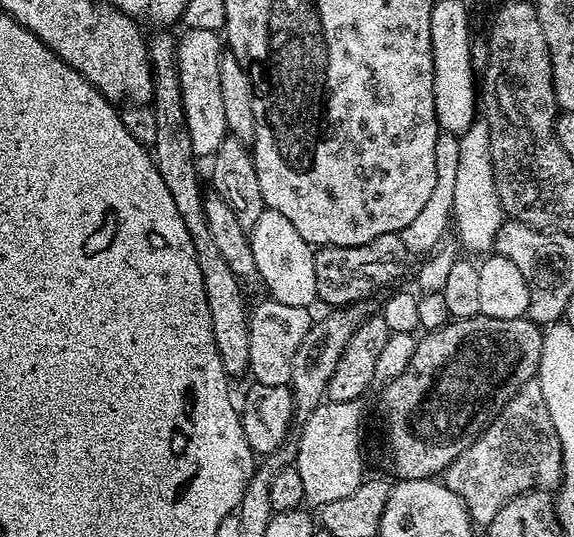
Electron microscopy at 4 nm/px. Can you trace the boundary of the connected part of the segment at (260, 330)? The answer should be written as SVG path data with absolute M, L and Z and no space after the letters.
M265 298L258 305L249 309L250 313L250 337L248 338L248 358L250 359L249 375L254 375L253 379L264 386L280 386L281 384L289 385L290 375L292 374L292 358L296 358L296 350L300 350L300 342L304 342L304 334L308 334L312 323L311 309L309 307L301 308L300 306L286 306L283 302L278 302L273 298Z

